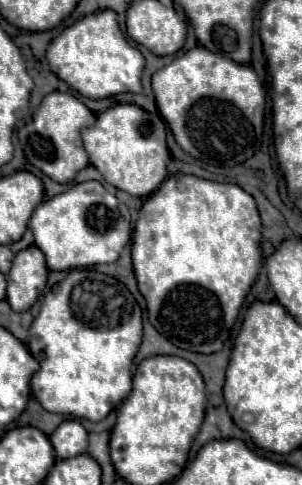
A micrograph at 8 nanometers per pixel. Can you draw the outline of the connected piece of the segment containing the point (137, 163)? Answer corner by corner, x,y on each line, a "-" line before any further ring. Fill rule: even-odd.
130,103
114,105
96,117
94,127
82,131
82,141
90,155
90,163
104,179
130,195
148,197
166,179
170,153
166,147
166,125
158,113
148,113

